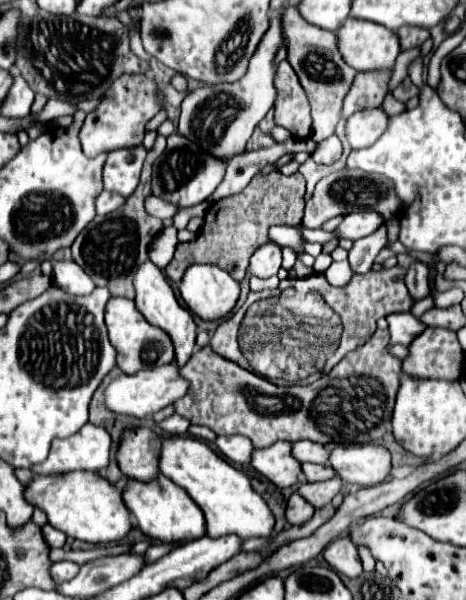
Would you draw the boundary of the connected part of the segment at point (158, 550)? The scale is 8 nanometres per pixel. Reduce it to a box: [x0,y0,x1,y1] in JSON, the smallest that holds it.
[146,542,186,562]

